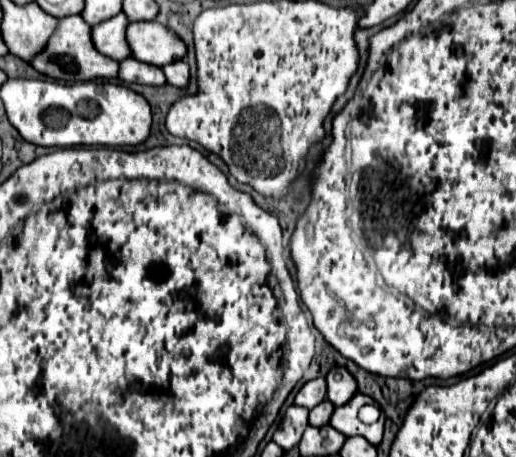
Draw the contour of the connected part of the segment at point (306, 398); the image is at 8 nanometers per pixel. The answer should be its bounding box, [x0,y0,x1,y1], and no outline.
[295,378,327,410]

